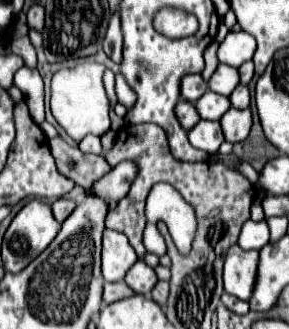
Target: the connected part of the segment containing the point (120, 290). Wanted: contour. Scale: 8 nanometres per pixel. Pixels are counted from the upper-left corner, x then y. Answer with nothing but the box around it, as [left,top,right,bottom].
[103,281,135,305]

